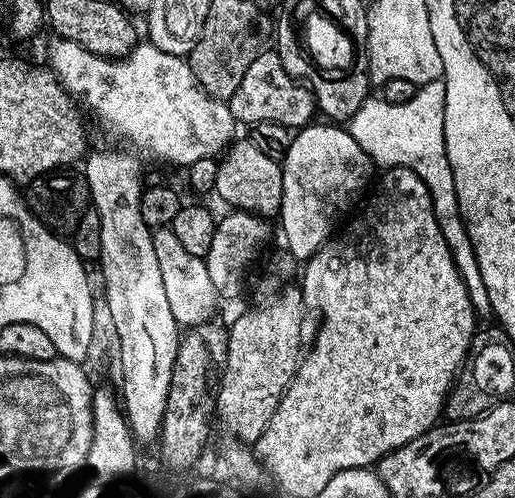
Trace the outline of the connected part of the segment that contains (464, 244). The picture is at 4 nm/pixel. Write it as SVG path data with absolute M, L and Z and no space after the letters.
M443 80L419 86L412 97L402 104L388 103L381 96L371 95L360 105L347 124L348 132L369 155L371 162L382 169L402 166L419 175L432 195L432 207L436 223L446 240L448 251L462 276L468 299L479 318L491 316L488 291L484 291L484 279L480 279L480 263L472 251L468 231L458 210L451 164L448 163L444 143L444 99L447 87Z

